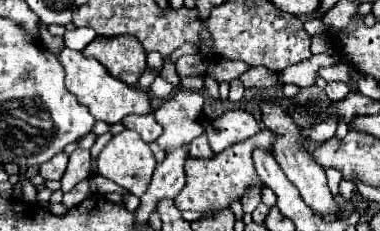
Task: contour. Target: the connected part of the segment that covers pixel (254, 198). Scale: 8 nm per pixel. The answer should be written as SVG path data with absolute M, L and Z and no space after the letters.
M258 188L249 189L240 200L243 213L252 213L261 203L261 190Z

